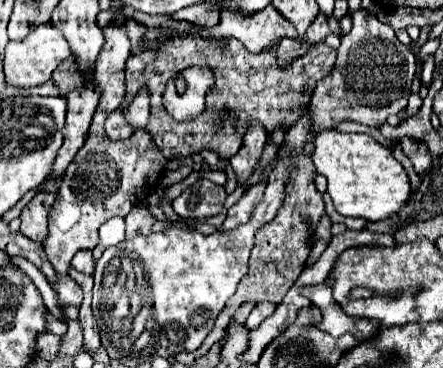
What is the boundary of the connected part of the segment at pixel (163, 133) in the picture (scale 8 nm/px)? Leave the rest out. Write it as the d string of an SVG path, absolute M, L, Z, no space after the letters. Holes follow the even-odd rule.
M176 37L168 39L168 43L160 45L158 49L146 49L140 55L132 55L126 62L126 99L124 103L108 115L104 123L104 131L108 139L128 139L133 133L133 127L124 119L124 107L128 107L141 87L146 87L150 95L150 121L146 125L146 131L152 135L154 143L162 151L166 159L172 157L190 157L192 153L200 153L202 149L212 149L220 157L234 157L242 145L242 135L246 133L250 121L258 119L266 133L272 133L278 125L290 127L292 119L300 115L300 91L304 87L316 87L316 81L324 79L328 71L332 71L336 61L337 51L320 42L302 57L298 57L288 67L278 67L276 53L262 51L262 53L250 53L242 43L236 43L236 39L228 39L224 47L218 47L218 43L212 43L212 39L200 39L200 37ZM188 65L206 65L214 71L216 77L216 89L206 95L206 111L202 111L200 119L190 121L174 121L168 117L168 113L162 107L162 96L169 78L174 77ZM228 107L228 115L224 119L222 127L214 125L214 119L222 115L222 109Z

